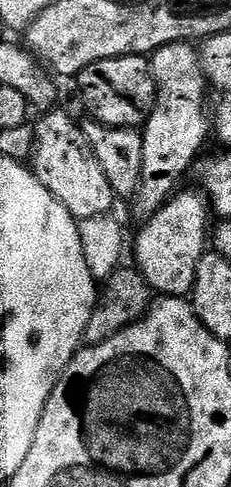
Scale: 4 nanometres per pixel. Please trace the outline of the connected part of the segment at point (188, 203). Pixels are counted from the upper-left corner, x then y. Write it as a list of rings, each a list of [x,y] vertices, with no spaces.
[[[177,192],[170,197],[169,201],[161,207],[159,213],[144,223],[145,226],[137,234],[137,243],[132,243],[131,250],[137,253],[136,269],[147,280],[150,291],[161,296],[185,296],[192,291],[197,279],[197,265],[203,255],[207,253],[207,239],[211,234],[211,207],[200,193],[181,194]]]

